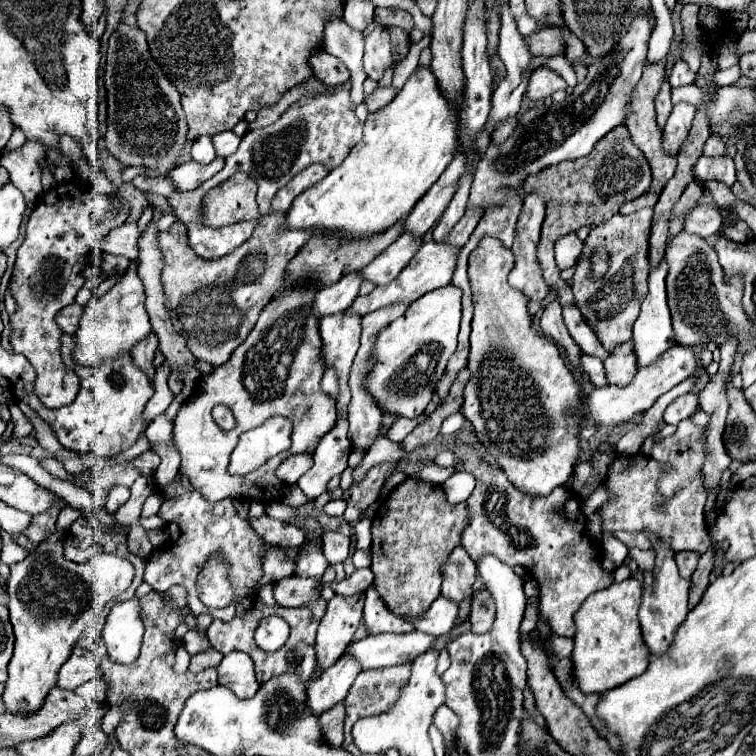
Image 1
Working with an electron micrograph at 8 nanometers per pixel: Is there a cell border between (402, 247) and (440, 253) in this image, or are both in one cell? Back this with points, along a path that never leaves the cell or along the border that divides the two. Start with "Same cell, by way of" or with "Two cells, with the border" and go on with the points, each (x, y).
Two cells, with the border (377, 286), (390, 284), (395, 280), (399, 272), (409, 264), (413, 256), (416, 256), (417, 250), (419, 250), (424, 242)

